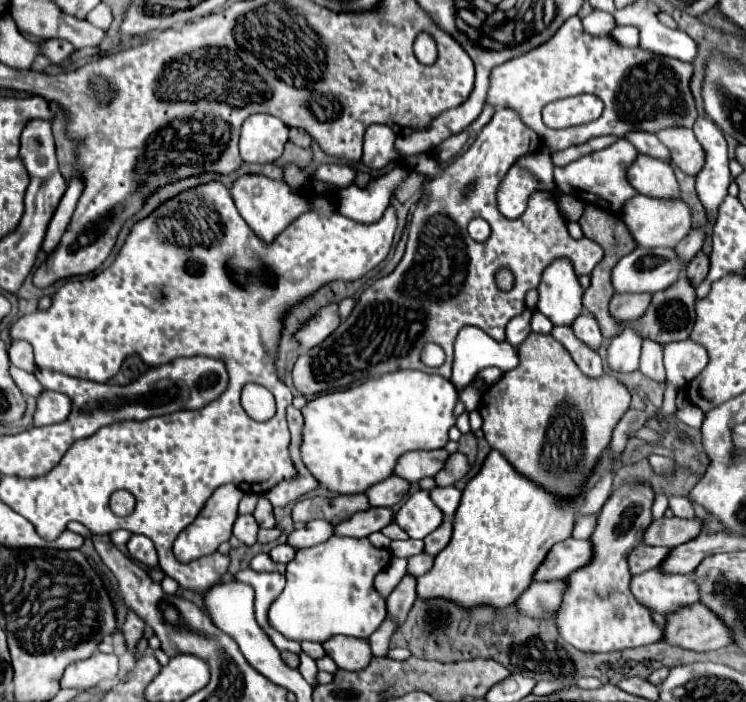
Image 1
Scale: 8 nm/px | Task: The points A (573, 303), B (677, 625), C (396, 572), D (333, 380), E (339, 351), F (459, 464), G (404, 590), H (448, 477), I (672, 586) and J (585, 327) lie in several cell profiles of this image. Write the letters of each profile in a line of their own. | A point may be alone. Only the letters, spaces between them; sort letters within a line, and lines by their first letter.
A
B
C
D E
F H
G
I
J

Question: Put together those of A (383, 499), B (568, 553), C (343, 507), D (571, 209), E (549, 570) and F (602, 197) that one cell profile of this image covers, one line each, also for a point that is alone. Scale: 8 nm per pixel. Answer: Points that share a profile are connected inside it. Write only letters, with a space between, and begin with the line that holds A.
A
B E
C
D
F

